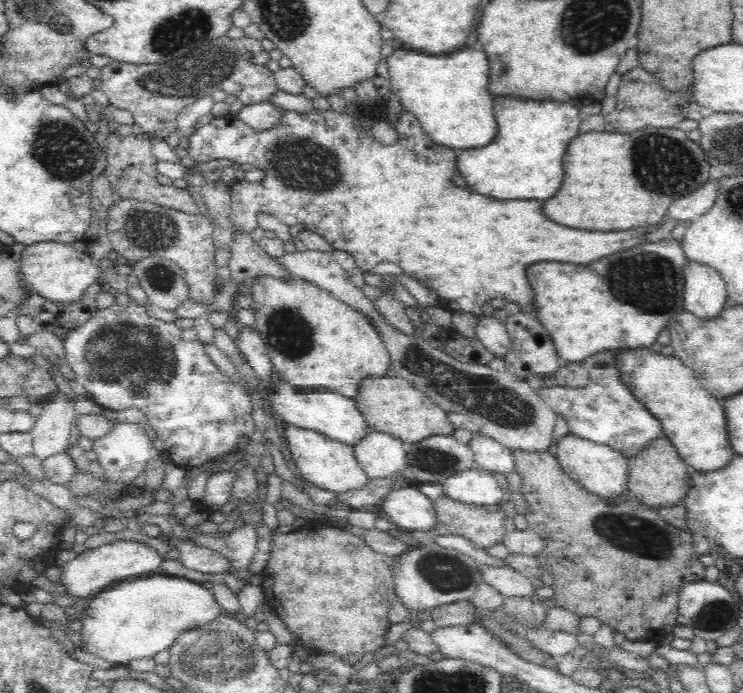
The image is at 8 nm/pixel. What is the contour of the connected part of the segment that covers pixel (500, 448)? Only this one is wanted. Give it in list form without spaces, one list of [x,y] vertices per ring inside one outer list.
[[[478,431],[473,434],[468,445],[474,452],[477,467],[501,475],[514,471],[513,451],[497,440]]]

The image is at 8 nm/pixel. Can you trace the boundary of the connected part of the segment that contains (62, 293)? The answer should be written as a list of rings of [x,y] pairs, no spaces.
[[[35,243],[22,251],[19,262],[21,275],[33,292],[57,303],[72,303],[81,298],[82,292],[94,284],[100,276],[100,268],[94,260],[80,250],[74,250],[70,243]]]

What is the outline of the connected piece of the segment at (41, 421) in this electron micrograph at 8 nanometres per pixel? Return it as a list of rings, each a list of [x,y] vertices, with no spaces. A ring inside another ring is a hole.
[[[62,391],[54,392],[50,400],[43,404],[42,412],[31,428],[33,456],[44,461],[64,452],[64,448],[70,443],[70,426],[74,416],[74,400]]]

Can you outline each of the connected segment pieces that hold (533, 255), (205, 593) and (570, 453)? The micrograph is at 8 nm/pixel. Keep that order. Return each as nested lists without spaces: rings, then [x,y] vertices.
[[[356,99],[355,103],[349,107],[346,112],[338,112],[334,109],[319,109],[313,108],[310,112],[298,113],[292,110],[282,110],[282,116],[278,118],[278,124],[268,128],[268,130],[251,130],[249,126],[235,116],[214,117],[207,125],[197,128],[189,137],[188,155],[197,163],[201,160],[209,160],[211,158],[225,158],[226,160],[237,163],[248,163],[253,168],[261,169],[264,172],[264,178],[260,182],[247,182],[240,180],[230,185],[231,192],[231,212],[230,223],[236,231],[251,233],[256,226],[255,215],[258,212],[268,213],[282,224],[286,226],[304,225],[305,228],[312,230],[321,235],[335,250],[348,252],[355,259],[357,267],[362,271],[370,270],[380,262],[393,262],[404,270],[403,274],[411,276],[414,280],[418,280],[420,284],[434,290],[442,300],[450,300],[453,302],[455,311],[469,312],[477,318],[482,316],[481,310],[485,302],[489,302],[492,298],[504,298],[510,302],[516,302],[520,306],[520,310],[524,313],[530,313],[534,307],[534,291],[530,287],[529,281],[526,280],[526,266],[534,263],[542,263],[546,260],[556,260],[559,263],[570,262],[572,264],[590,264],[598,258],[604,258],[620,252],[635,248],[639,243],[644,243],[645,228],[632,228],[632,230],[624,230],[624,232],[588,232],[588,230],[578,230],[577,228],[566,228],[560,224],[554,224],[552,220],[546,218],[543,213],[543,204],[538,200],[497,200],[490,196],[479,194],[471,191],[467,187],[460,188],[453,182],[454,171],[457,168],[457,150],[448,147],[443,147],[441,144],[436,144],[426,133],[422,131],[420,121],[411,115],[405,109],[400,112],[395,124],[394,130],[397,132],[396,141],[390,145],[384,145],[373,137],[370,133],[371,128],[360,128],[359,122],[364,118],[371,119],[374,123],[382,117],[381,103],[366,104],[363,100]]]
[[[152,576],[121,581],[94,595],[81,614],[84,650],[128,666],[135,658],[153,658],[185,631],[199,630],[223,613],[209,585],[187,578]]]
[[[570,432],[561,436],[552,445],[551,451],[562,470],[588,492],[608,499],[612,503],[627,493],[626,480],[629,475],[629,464],[628,458],[622,453],[606,447],[605,444],[580,439],[579,436],[572,435]]]

